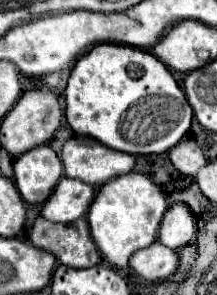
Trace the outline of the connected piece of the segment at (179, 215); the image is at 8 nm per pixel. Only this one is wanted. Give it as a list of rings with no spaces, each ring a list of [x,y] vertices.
[[[173,204],[165,212],[159,228],[159,242],[169,246],[171,250],[177,250],[191,242],[193,234],[197,232],[197,222],[189,206],[185,204]]]

